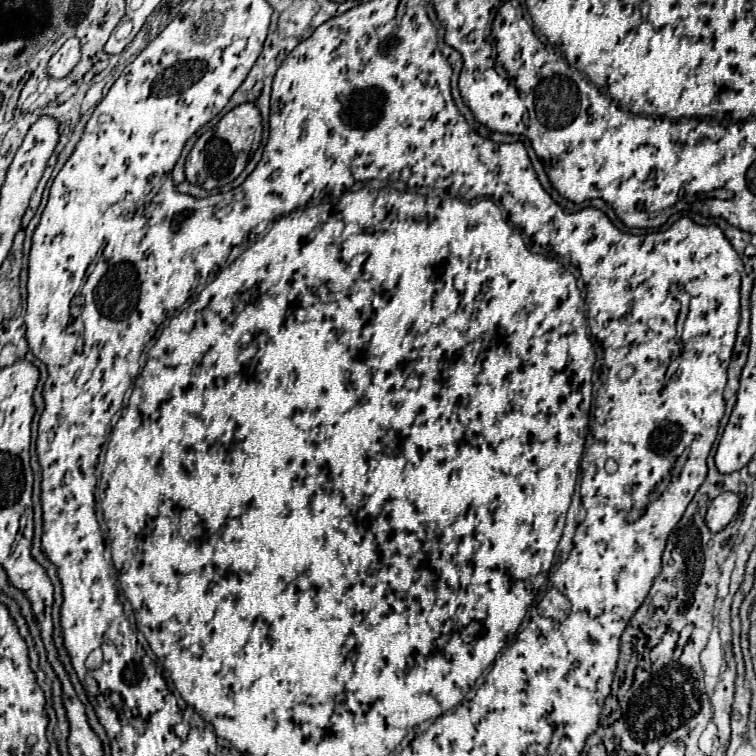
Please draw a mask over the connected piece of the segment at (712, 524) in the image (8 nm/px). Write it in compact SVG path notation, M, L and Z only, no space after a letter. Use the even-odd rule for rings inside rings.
M722 492L718 494L706 512L706 524L712 532L720 532L720 528L728 526L740 506L740 498L734 492Z

